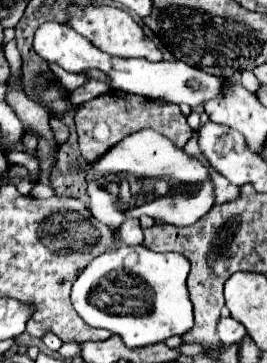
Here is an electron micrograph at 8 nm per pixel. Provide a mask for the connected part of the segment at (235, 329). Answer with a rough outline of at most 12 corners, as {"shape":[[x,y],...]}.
{"shape":[[222,318],[217,333],[224,344],[236,344],[246,329],[234,318]]}

